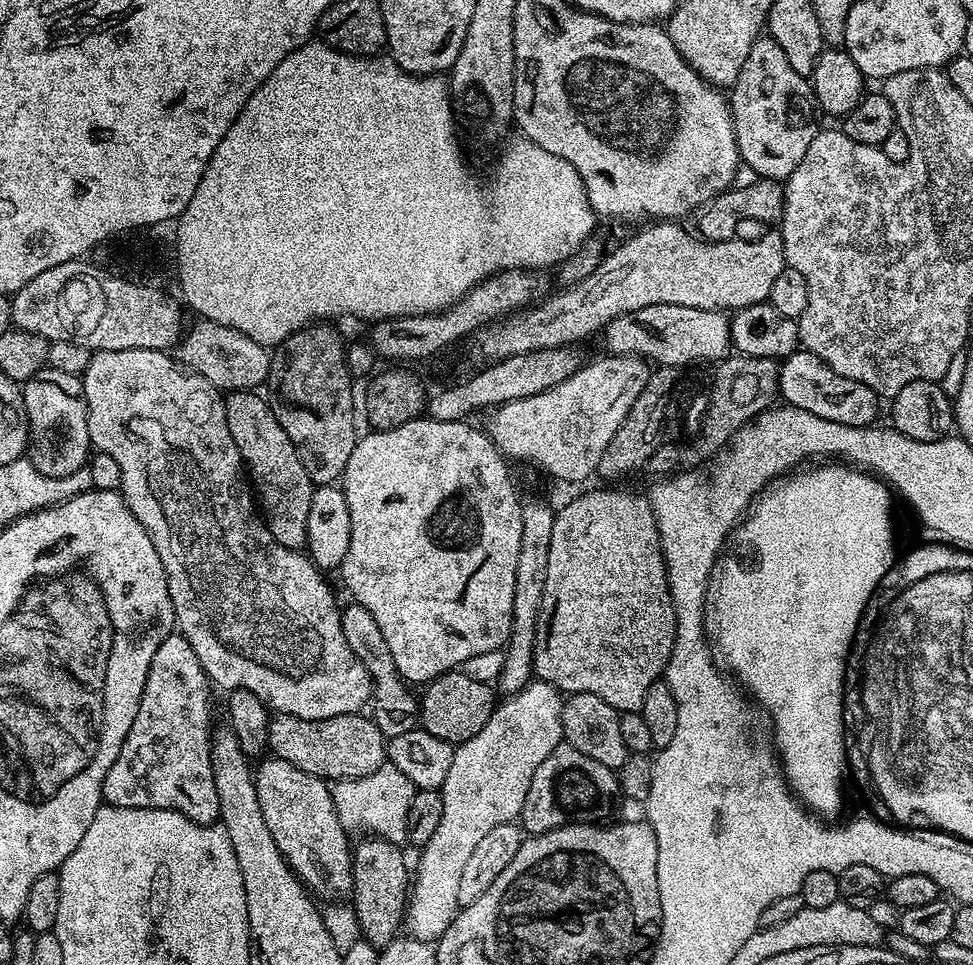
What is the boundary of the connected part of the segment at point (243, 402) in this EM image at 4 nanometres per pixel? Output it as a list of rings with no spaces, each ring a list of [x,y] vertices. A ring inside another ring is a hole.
[[[252,390],[229,392],[224,396],[226,410],[226,426],[230,426],[230,438],[234,438],[234,446],[238,446],[238,454],[244,459],[246,475],[254,489],[262,519],[267,524],[274,542],[287,548],[303,549],[308,543],[306,536],[306,518],[310,518],[310,502],[314,485],[310,474],[306,474],[306,466],[302,466],[302,458],[298,458],[298,450],[294,442],[290,442],[290,434],[282,430],[278,418],[274,418],[274,410],[268,405],[263,395]]]

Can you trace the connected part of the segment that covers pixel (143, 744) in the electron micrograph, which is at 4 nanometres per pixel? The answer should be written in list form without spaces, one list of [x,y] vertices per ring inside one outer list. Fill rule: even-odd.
[[[179,634],[165,638],[154,654],[154,662],[150,662],[134,726],[130,726],[130,734],[126,734],[126,742],[122,742],[122,750],[118,750],[118,758],[104,779],[104,804],[119,808],[165,808],[190,818],[196,824],[215,824],[219,821],[218,789],[214,786],[212,765],[214,723],[211,691],[213,689],[202,662],[198,662],[198,654],[194,654],[194,646],[190,646],[190,642]]]

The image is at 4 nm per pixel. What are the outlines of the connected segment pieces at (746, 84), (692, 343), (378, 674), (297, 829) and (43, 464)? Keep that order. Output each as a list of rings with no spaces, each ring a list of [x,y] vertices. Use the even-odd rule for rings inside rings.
[[[767,34],[761,35],[750,46],[750,54],[746,54],[742,71],[730,89],[730,107],[743,167],[747,171],[756,171],[760,178],[766,180],[787,181],[788,176],[798,170],[798,162],[802,162],[810,142],[814,142],[817,132],[822,128],[822,124],[816,121],[818,105],[809,77],[798,74],[798,70],[790,66],[786,54],[782,54],[782,46],[778,46],[778,42],[774,42]]]
[[[655,304],[622,314],[605,325],[602,338],[613,356],[638,356],[656,366],[683,369],[684,364],[715,365],[729,357],[732,322],[724,310],[698,310],[694,306]]]
[[[355,602],[349,605],[349,608],[345,607],[340,613],[342,634],[350,650],[354,650],[358,662],[366,666],[372,679],[371,703],[376,704],[376,709],[370,712],[370,719],[378,726],[378,730],[382,730],[386,738],[406,734],[417,728],[420,723],[420,702],[417,693],[412,693],[415,691],[401,680],[394,666],[394,658],[390,658],[390,646],[386,646],[386,638],[382,638],[382,630],[378,630],[378,622],[374,622],[370,610]]]
[[[275,758],[261,759],[255,765],[254,775],[266,830],[274,834],[278,850],[303,880],[305,888],[317,897],[325,896],[328,902],[347,897],[352,890],[353,849],[350,844],[348,848],[350,836],[336,813],[331,787],[316,776],[306,774],[306,770],[298,770],[298,766]]]
[[[45,366],[35,376],[23,381],[22,391],[28,419],[26,457],[30,463],[50,478],[66,478],[85,467],[93,447],[84,401],[83,379]]]

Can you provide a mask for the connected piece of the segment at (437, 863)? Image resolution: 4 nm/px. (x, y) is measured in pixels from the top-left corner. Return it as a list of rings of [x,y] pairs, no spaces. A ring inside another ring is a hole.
[[[530,682],[521,692],[511,693],[505,702],[497,703],[490,714],[490,722],[474,734],[465,744],[459,745],[452,753],[450,774],[439,789],[442,798],[442,822],[438,822],[438,831],[430,837],[430,842],[419,849],[420,861],[414,864],[414,879],[410,884],[410,895],[406,903],[406,932],[409,937],[427,942],[439,941],[456,916],[458,902],[458,882],[462,878],[462,869],[470,858],[470,853],[494,830],[494,826],[513,823],[519,817],[526,802],[526,790],[530,790],[530,778],[534,770],[546,762],[546,758],[563,741],[562,696],[552,684]]]

